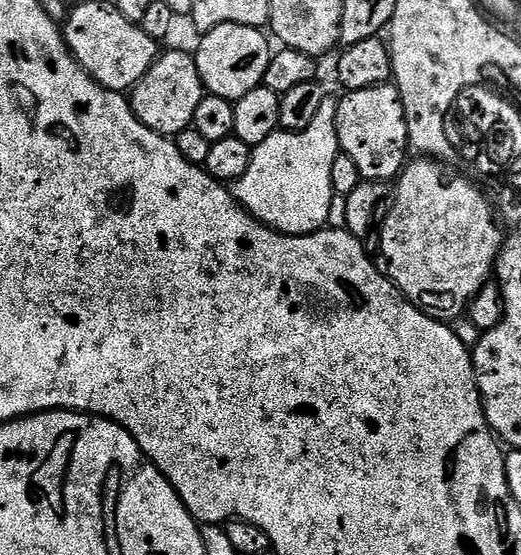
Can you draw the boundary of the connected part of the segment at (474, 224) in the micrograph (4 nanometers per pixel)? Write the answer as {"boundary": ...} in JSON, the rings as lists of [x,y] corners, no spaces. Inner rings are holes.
{"boundary":[[[425,157],[415,158],[403,167],[402,174],[396,180],[392,206],[385,212],[386,220],[385,215],[381,220],[380,266],[409,303],[415,303],[423,311],[432,313],[435,319],[453,321],[467,314],[470,300],[474,299],[476,293],[480,293],[482,287],[487,286],[489,279],[486,278],[495,274],[504,231],[483,188],[478,185],[473,187],[468,180],[458,175],[449,175],[446,171],[449,170],[443,164]]]}

